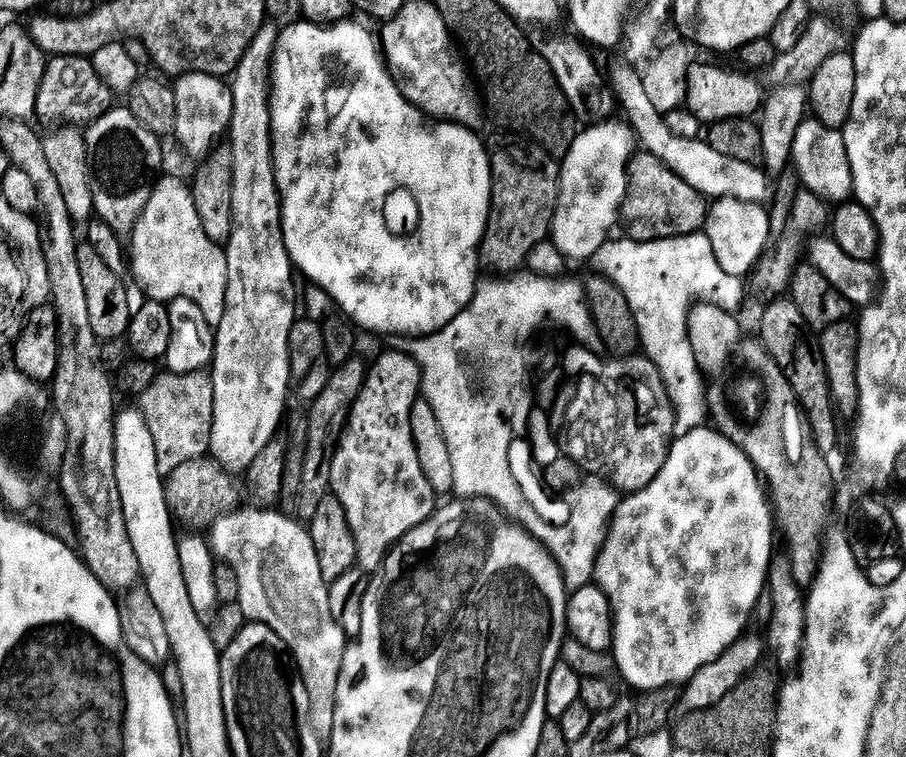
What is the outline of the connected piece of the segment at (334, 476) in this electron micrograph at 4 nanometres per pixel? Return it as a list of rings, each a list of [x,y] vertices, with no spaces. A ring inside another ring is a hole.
[[[396,348],[383,351],[378,364],[371,365],[364,386],[347,415],[345,429],[335,447],[330,480],[331,493],[339,498],[345,508],[348,524],[356,541],[357,561],[368,560],[368,562],[377,562],[380,566],[383,565],[386,558],[382,553],[382,548],[390,552],[391,548],[400,542],[405,532],[426,523],[438,508],[435,488],[425,477],[413,438],[408,438],[408,466],[406,466],[408,470],[392,470],[392,468],[398,468],[398,464],[392,466],[392,422],[387,417],[392,409],[392,405],[388,405],[388,401],[392,398],[393,393],[391,388],[386,385],[392,381],[392,358],[396,358],[396,384],[398,386],[404,388],[404,386],[412,384],[412,392],[414,392],[414,388],[423,387],[423,369],[409,353]],[[368,410],[376,411],[380,418],[365,418]]]

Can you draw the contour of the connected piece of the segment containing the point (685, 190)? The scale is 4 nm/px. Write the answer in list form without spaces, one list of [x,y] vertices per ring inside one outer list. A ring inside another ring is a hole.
[[[637,151],[626,165],[628,190],[622,208],[623,219],[645,224],[655,239],[678,238],[682,235],[697,235],[705,227],[710,216],[710,204],[706,197],[681,180],[652,153]]]

